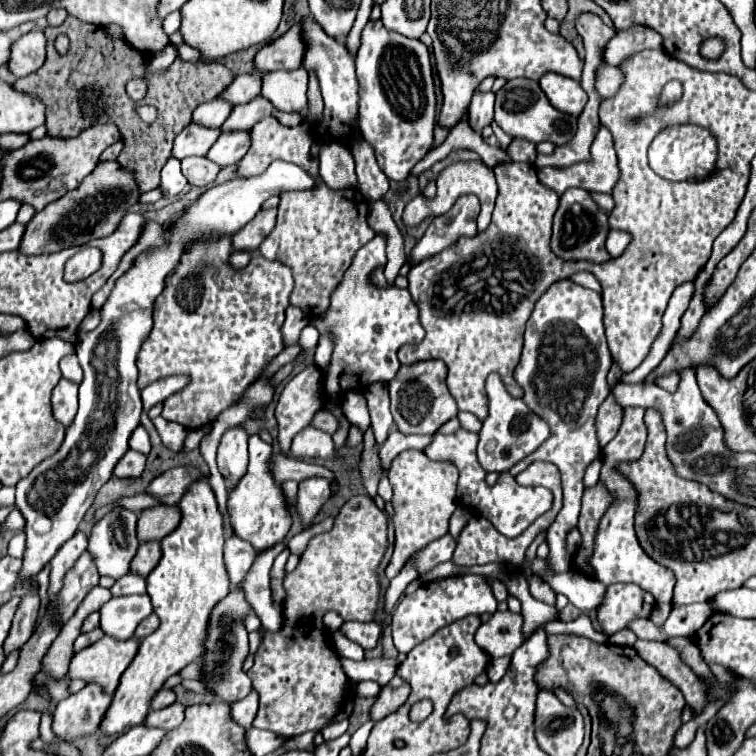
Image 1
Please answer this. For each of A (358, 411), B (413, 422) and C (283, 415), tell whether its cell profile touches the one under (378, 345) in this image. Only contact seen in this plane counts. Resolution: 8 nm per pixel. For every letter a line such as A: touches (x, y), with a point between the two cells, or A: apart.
A: touches (350, 389)
B: touches (395, 375)
C: touches (322, 385)

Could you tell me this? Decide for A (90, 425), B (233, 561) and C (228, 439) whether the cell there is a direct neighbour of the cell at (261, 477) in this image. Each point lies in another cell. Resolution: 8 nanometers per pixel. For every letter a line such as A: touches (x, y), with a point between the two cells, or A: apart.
A: apart
B: touches (247, 542)
C: touches (247, 463)

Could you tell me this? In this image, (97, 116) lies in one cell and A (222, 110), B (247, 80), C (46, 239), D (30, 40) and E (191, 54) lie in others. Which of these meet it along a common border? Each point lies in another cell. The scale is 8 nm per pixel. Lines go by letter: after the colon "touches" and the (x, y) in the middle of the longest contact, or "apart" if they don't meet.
A: touches (201, 103)
B: touches (226, 86)
C: touches (129, 174)
D: touches (44, 60)
E: touches (187, 61)

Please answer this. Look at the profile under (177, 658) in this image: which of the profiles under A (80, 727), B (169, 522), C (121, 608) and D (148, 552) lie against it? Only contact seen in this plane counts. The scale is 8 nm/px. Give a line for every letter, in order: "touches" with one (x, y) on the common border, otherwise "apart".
A: touches (105, 715)
B: touches (177, 525)
C: touches (150, 601)
D: touches (158, 560)

